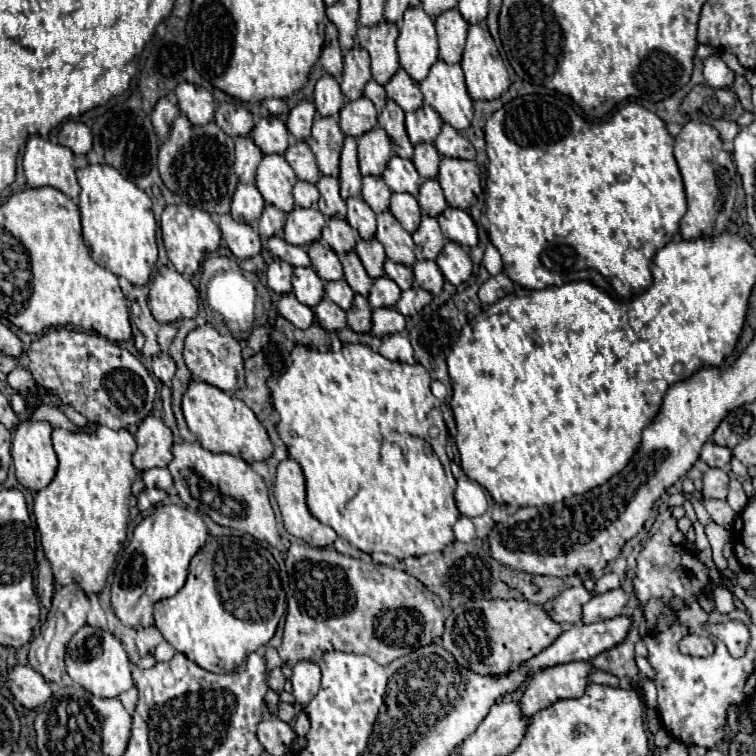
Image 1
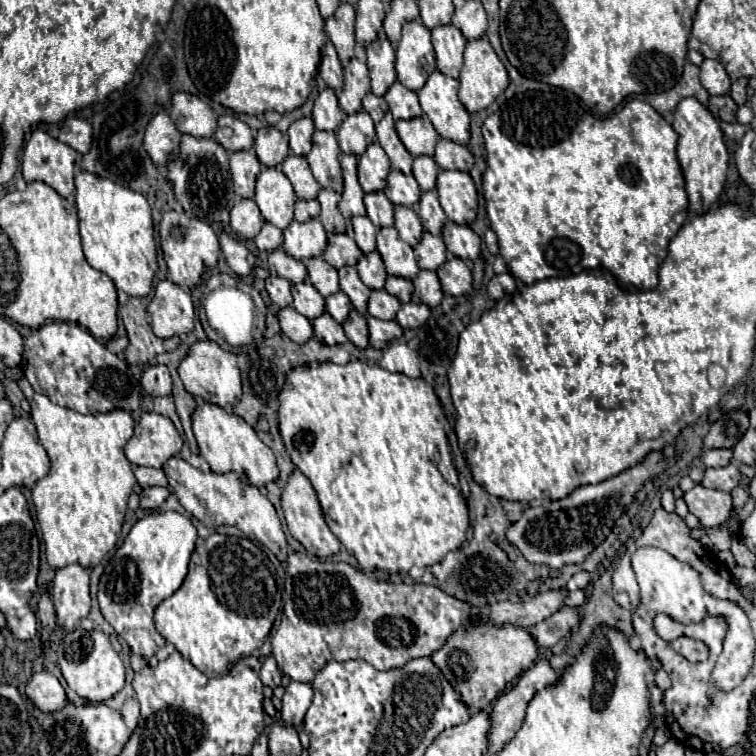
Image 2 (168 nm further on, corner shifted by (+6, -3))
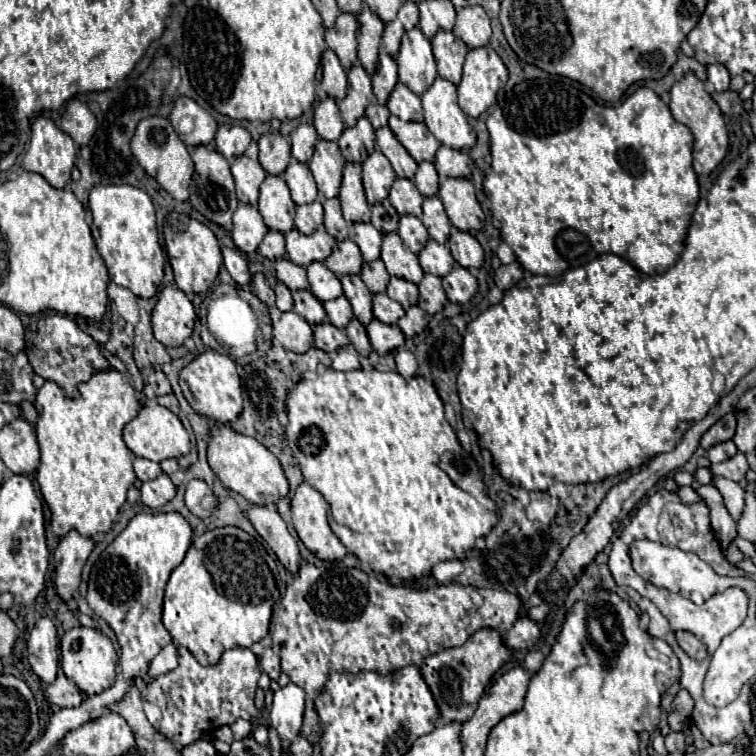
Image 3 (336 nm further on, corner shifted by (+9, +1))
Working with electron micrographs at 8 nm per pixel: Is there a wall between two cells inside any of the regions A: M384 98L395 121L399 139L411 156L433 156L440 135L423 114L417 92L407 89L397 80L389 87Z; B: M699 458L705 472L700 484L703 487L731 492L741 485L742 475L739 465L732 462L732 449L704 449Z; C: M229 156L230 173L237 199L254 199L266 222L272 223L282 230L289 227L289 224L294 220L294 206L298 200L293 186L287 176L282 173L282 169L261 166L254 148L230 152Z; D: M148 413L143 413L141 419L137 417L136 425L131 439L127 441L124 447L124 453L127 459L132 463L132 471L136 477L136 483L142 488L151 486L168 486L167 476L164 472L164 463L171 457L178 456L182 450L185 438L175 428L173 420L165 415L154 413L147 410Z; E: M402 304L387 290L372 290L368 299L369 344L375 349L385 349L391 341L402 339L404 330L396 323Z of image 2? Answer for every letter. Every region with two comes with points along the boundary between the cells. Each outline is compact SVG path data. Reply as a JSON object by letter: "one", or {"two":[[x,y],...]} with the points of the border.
{"A":{"two":[[423,114],[413,118],[399,119],[395,122]]},"B":{"two":[[732,462],[725,466],[703,468]]},"C":{"two":[[262,166],[255,180],[254,198]]},"D":{"two":[[132,466],[152,466],[162,469]]},"E":{"two":[[368,315],[370,314],[383,320],[395,320]]}}

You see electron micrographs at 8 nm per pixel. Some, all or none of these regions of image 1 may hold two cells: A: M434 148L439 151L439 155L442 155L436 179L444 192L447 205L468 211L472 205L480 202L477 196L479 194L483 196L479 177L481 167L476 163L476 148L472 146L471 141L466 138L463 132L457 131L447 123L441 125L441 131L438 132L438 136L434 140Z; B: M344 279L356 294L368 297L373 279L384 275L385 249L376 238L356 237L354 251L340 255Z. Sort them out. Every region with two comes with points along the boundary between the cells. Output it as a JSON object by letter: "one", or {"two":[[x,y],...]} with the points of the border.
{"A":{"two":[[442,156],[446,155],[448,157],[475,161]]},"B":{"two":[[354,251],[366,273],[372,279]]}}

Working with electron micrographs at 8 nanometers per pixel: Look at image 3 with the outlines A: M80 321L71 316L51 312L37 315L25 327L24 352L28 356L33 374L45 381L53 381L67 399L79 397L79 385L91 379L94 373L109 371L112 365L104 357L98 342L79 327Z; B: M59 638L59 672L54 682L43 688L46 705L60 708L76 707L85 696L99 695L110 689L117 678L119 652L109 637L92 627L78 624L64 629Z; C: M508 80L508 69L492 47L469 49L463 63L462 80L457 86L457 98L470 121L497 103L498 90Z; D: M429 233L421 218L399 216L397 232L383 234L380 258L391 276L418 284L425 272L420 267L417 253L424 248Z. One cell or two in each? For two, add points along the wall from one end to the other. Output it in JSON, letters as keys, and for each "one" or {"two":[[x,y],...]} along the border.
{"A":"one","B":{"two":[[60,670],[73,682],[85,695]]},"C":"one","D":{"two":[[397,232],[403,244],[409,250],[416,253]]}}

